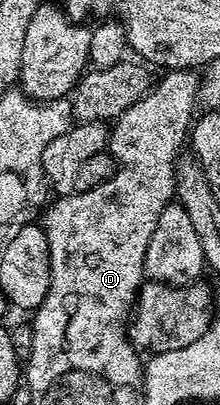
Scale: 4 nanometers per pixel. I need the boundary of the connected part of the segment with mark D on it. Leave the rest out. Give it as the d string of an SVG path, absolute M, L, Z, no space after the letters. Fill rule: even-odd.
M170 69L163 75L166 76L159 84L157 82L142 99L117 118L109 132L108 151L118 158L118 172L107 183L91 191L83 190L81 193L55 198L44 211L44 226L50 250L50 292L37 311L33 312L32 317L36 319L34 335L40 335L40 345L50 349L58 345L56 331L64 333L66 327L86 327L86 341L96 341L96 349L100 349L92 367L110 379L118 380L118 383L129 382L134 375L144 375L143 360L138 360L139 352L130 342L128 316L144 286L148 241L152 241L152 233L156 233L156 221L160 221L160 213L164 213L176 195L176 164L183 150L182 142L185 139L187 142L195 118L194 105L199 94L200 79L193 70ZM56 307L66 307L64 313L70 311L74 317L78 315L80 321L86 319L86 325L72 325L74 317L70 317L70 323L68 317L64 317L66 321L60 317L56 323Z

